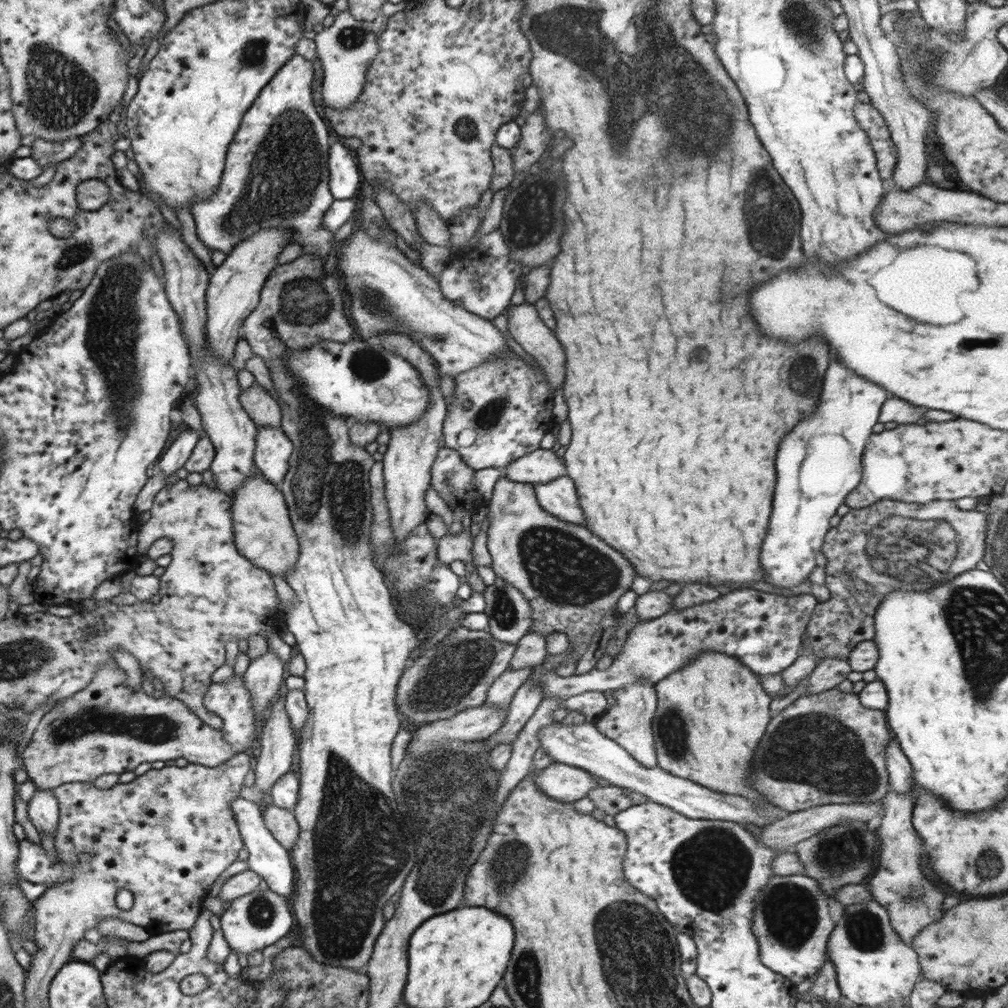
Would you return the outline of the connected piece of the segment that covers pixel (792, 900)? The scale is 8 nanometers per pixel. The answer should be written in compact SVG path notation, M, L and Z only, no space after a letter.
M804 874L773 875L768 884L765 884L764 888L760 889L758 896L755 897L751 928L758 942L760 961L770 970L785 976L794 986L808 978L815 978L826 961L828 940L835 926L830 913L828 913L829 898L823 894L824 891L819 887L818 882Z

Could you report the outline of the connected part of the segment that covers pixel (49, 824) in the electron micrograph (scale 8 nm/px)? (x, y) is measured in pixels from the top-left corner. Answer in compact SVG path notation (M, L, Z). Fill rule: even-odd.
M37 789L28 802L27 813L39 834L50 834L55 838L60 826L60 804L53 789Z

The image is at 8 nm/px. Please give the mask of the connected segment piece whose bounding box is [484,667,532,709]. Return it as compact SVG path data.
M528 667L506 669L488 689L484 703L498 707L499 709L508 708L515 692L521 687L521 684L531 676L531 671L532 668Z

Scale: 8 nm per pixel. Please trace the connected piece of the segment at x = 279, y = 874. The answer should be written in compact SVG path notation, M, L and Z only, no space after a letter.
M238 797L233 800L231 806L243 840L243 845L248 850L248 868L256 871L266 880L269 889L290 899L295 895L295 871L294 862L287 848L284 848L266 828L263 811L264 807L256 802Z

